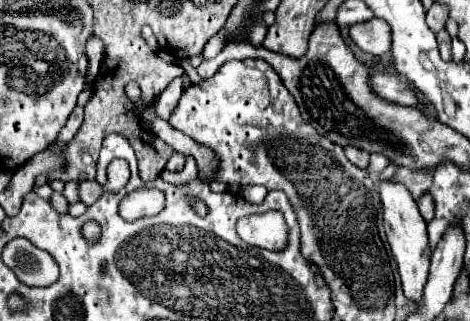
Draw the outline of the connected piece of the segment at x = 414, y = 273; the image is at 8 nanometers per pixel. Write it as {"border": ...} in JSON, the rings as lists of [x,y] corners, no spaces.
{"border":[[[379,181],[379,193],[381,193],[381,205],[383,205],[383,219],[385,219],[385,233],[387,241],[391,245],[393,257],[397,261],[397,269],[403,281],[403,293],[407,299],[421,301],[423,287],[427,283],[429,275],[429,239],[427,239],[427,223],[421,217],[415,199],[411,197],[409,189],[403,183],[393,181]]]}

